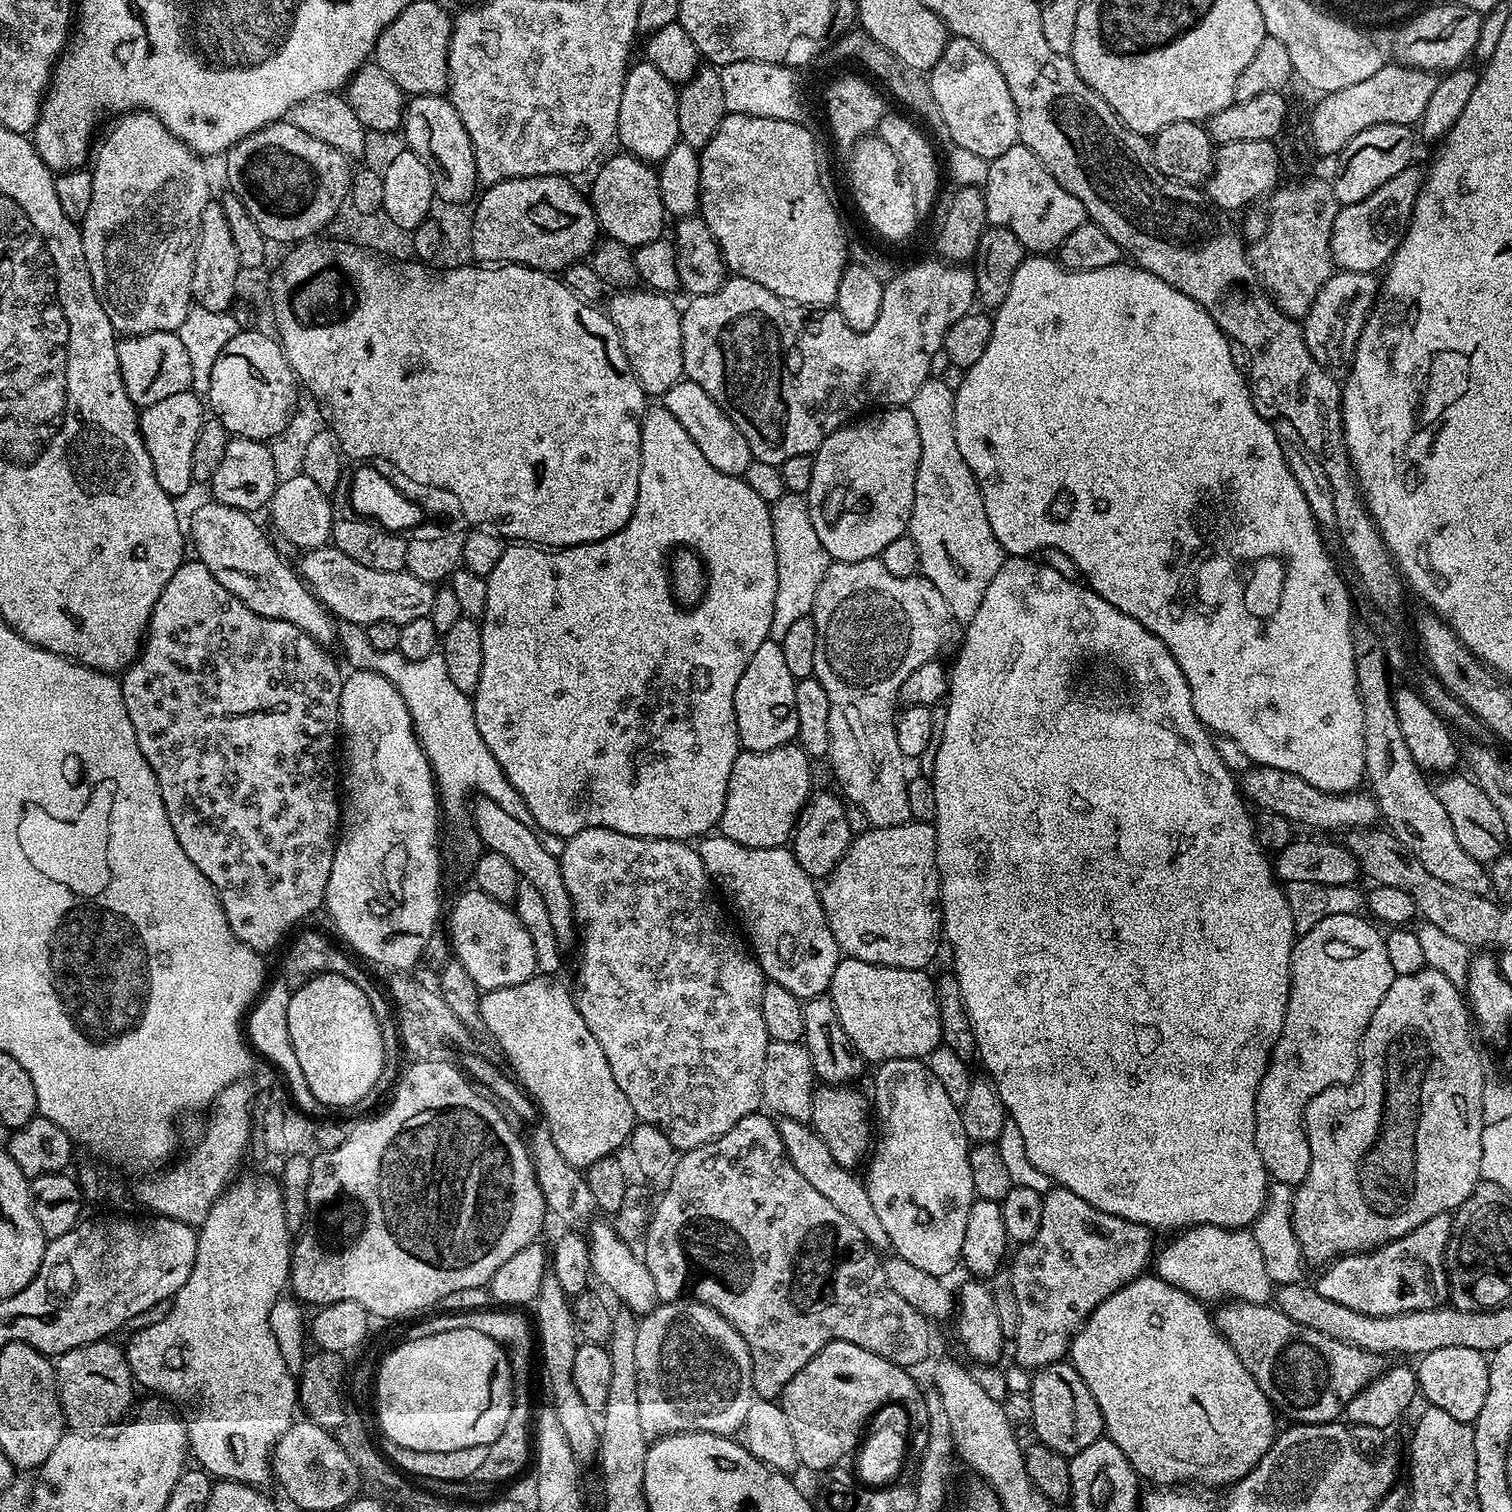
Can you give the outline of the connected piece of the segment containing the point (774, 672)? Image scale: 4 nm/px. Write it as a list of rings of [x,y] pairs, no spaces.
[[[771,638],[762,642],[754,658],[750,658],[746,670],[742,670],[742,678],[738,678],[738,690],[734,690],[734,714],[741,749],[765,752],[796,740],[798,710],[794,706],[795,689],[796,680],[786,666],[780,643]]]

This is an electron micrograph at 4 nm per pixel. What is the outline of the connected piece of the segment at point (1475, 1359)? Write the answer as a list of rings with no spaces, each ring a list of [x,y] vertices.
[[[1450,1346],[1428,1352],[1417,1364],[1417,1385],[1429,1405],[1446,1410],[1446,1414],[1453,1415],[1458,1421],[1475,1421],[1489,1393],[1489,1361],[1485,1353],[1470,1347]]]

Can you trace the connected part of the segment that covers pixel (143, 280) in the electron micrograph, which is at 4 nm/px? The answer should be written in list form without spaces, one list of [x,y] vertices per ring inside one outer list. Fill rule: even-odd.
[[[133,110],[121,115],[120,120],[112,128],[112,133],[104,140],[100,149],[95,149],[94,163],[90,171],[94,178],[94,194],[90,197],[90,210],[86,210],[86,218],[79,225],[82,238],[82,250],[86,254],[86,262],[90,270],[90,278],[94,282],[94,290],[102,302],[102,310],[106,310],[106,318],[110,318],[112,327],[124,336],[137,336],[150,332],[177,333],[189,311],[194,307],[192,295],[192,279],[194,278],[194,262],[196,261],[196,246],[200,243],[200,227],[202,214],[210,202],[208,196],[208,172],[204,169],[205,161],[193,152],[166,127],[157,116],[143,110]]]

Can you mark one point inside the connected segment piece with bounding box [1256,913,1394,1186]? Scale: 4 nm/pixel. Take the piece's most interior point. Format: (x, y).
(1340, 970)

